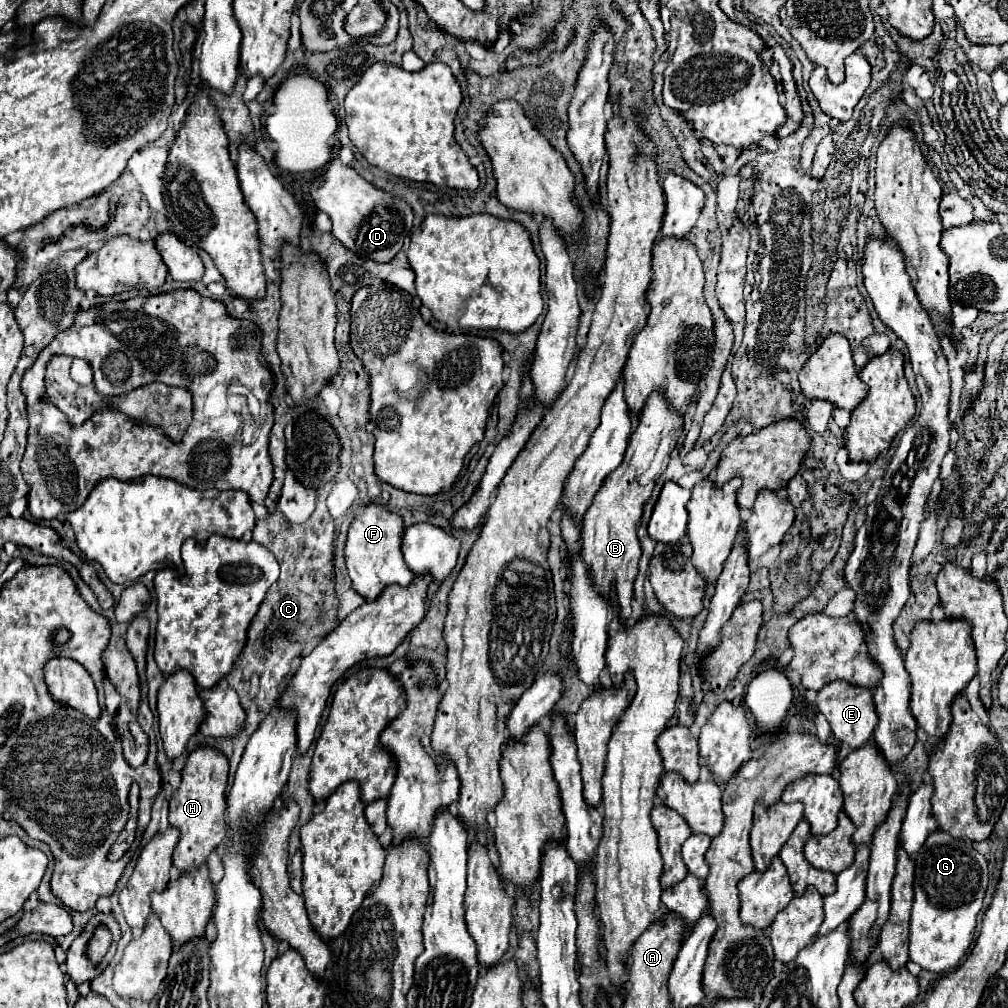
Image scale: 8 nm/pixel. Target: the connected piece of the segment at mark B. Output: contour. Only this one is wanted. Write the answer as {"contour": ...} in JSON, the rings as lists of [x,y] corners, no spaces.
{"contour":[[[655,391],[641,409],[639,425],[629,437],[629,445],[621,465],[605,477],[597,495],[593,497],[591,507],[583,517],[583,559],[585,563],[589,563],[591,579],[605,597],[609,595],[609,589],[615,583],[623,621],[627,621],[631,615],[633,581],[641,557],[637,527],[641,521],[643,503],[651,497],[655,479],[667,469],[669,453],[677,445],[681,431],[683,431],[681,413],[671,407],[671,403],[661,391]]]}

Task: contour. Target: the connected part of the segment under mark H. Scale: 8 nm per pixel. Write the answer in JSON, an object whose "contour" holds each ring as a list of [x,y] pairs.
{"contour":[[[195,749],[189,753],[181,773],[181,785],[169,801],[169,823],[181,831],[179,843],[173,853],[173,865],[179,873],[203,865],[209,853],[215,851],[217,845],[225,839],[225,791],[229,761],[217,749]]]}

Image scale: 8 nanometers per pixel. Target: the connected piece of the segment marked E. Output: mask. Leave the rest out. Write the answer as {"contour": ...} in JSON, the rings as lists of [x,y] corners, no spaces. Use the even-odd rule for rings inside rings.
{"contour":[[[829,683],[827,687],[823,687],[817,693],[815,707],[829,721],[833,735],[843,745],[847,745],[849,749],[857,749],[857,747],[861,747],[863,743],[867,743],[873,737],[873,731],[875,731],[875,725],[877,725],[877,715],[875,715],[873,697],[871,697],[869,689],[851,687],[847,683]]]}

